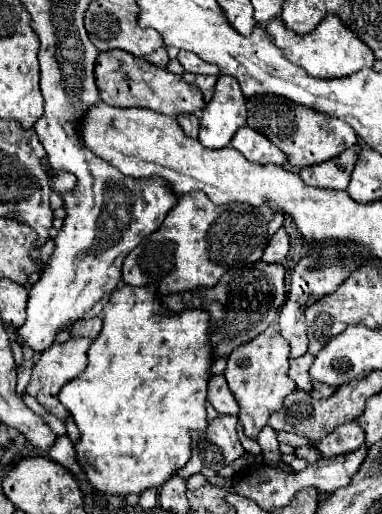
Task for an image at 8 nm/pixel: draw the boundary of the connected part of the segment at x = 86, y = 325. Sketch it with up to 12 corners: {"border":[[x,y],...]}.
{"border":[[100,318],[78,320],[70,336],[96,340],[102,330]]}

